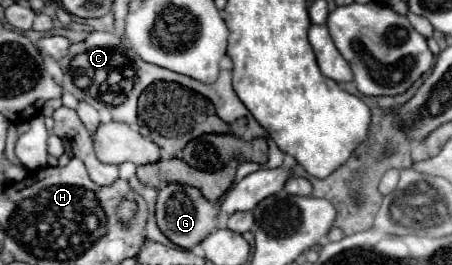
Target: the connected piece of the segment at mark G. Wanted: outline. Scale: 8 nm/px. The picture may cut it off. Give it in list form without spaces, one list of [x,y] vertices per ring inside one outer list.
[[[169,183],[159,189],[157,197],[157,225],[159,229],[179,247],[191,249],[193,245],[201,243],[207,233],[211,233],[217,225],[217,205],[207,201],[197,187]]]

